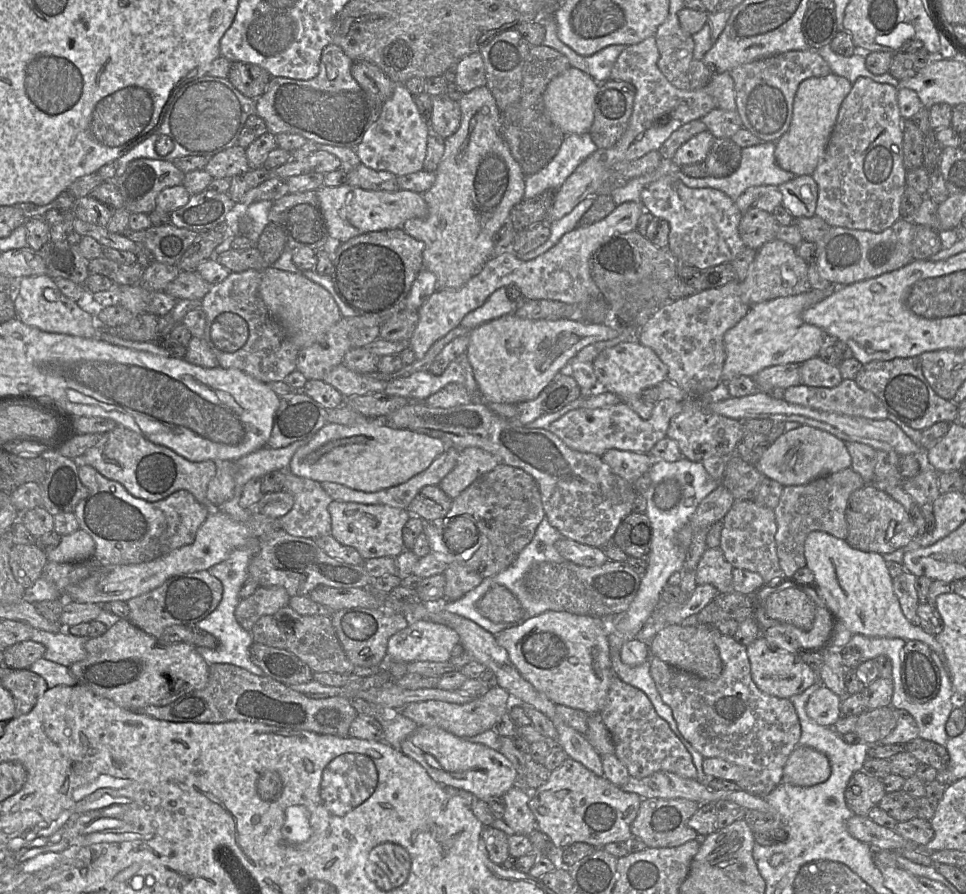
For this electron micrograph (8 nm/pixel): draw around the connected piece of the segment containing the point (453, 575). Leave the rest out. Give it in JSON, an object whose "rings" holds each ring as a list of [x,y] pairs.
{"rings":[[[459,562],[448,564],[443,574],[446,580],[443,598],[446,601],[460,599],[483,580],[479,573]]]}

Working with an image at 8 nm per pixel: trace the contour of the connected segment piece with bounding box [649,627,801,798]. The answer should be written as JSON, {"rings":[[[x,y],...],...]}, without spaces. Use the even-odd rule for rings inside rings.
{"rings":[[[711,627],[711,635],[718,649],[721,661],[723,663],[722,673],[717,679],[702,679],[695,674],[681,670],[679,668],[672,667],[655,656],[649,656],[650,674],[656,685],[657,691],[661,696],[661,699],[666,705],[670,707],[677,728],[681,735],[684,737],[684,739],[686,739],[691,744],[691,746],[703,756],[703,758],[721,758],[742,768],[742,778],[736,783],[738,788],[749,794],[765,798],[782,782],[783,769],[786,764],[786,761],[788,760],[791,753],[798,746],[798,742],[801,736],[801,726],[799,718],[797,716],[794,706],[789,699],[778,698],[766,694],[756,686],[751,677],[750,661],[745,646],[736,642],[731,636],[722,635],[716,629],[716,627]]]}

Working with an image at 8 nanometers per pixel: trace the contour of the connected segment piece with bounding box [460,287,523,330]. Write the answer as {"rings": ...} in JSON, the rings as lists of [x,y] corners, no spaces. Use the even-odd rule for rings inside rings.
{"rings":[[[501,287],[494,291],[481,307],[466,314],[460,326],[473,330],[483,323],[513,314],[522,299],[521,295],[518,300],[511,301],[506,295],[506,287]]]}

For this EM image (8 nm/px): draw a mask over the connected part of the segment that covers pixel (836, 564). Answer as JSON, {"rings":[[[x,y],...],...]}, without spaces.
{"rings":[[[810,532],[804,543],[804,556],[806,567],[814,574],[814,584],[819,590],[827,590],[837,603],[838,611],[830,607],[834,613],[835,623],[842,622],[854,635],[861,634],[867,637],[901,638],[905,641],[918,640],[927,644],[939,656],[946,665],[946,657],[941,644],[936,636],[932,636],[917,624],[909,622],[904,616],[898,598],[896,597],[887,564],[881,554],[874,552],[863,552],[852,548],[846,540],[836,538],[826,532]]]}

